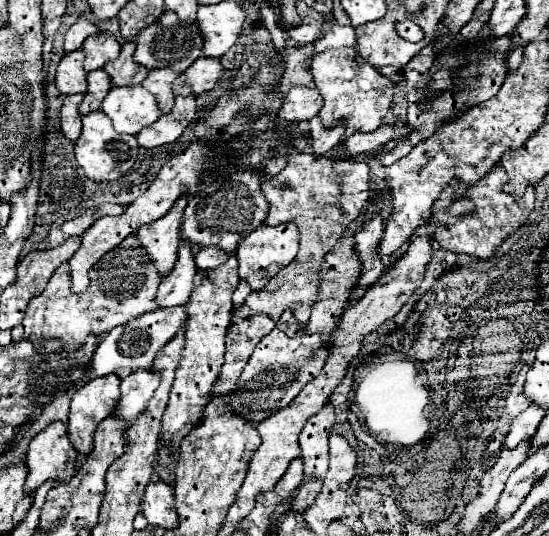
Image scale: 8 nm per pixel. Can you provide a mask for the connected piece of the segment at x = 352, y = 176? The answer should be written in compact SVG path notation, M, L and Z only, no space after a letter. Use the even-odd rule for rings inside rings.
M294 153L274 179L262 183L262 193L270 203L264 223L296 223L300 233L300 249L296 259L268 279L262 289L252 291L245 299L245 304L253 312L270 315L275 322L282 311L290 309L298 323L306 325L310 317L310 305L314 303L318 291L318 271L322 257L334 249L346 227L360 215L364 201L370 197L370 167L364 161L336 161L332 157ZM282 183L288 187L284 189Z

